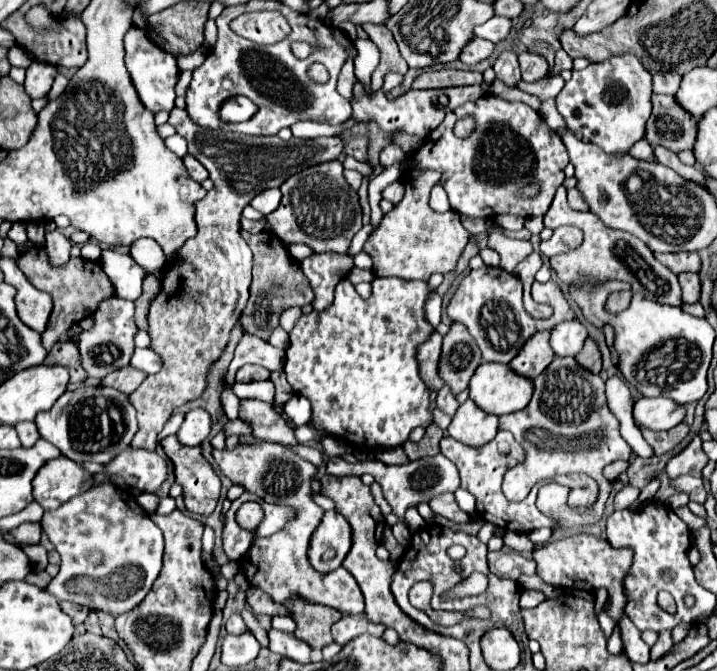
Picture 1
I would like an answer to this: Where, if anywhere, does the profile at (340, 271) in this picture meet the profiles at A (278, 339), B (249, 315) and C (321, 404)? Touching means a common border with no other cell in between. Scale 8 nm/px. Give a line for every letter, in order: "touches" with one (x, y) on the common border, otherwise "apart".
A: apart
B: touches (308, 281)
C: touches (333, 298)

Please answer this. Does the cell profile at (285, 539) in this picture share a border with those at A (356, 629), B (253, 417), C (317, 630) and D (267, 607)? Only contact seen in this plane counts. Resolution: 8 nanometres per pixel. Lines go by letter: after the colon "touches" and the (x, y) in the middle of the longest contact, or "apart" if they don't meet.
A: touches (353, 614)
B: touches (271, 441)
C: touches (314, 602)
D: touches (267, 593)

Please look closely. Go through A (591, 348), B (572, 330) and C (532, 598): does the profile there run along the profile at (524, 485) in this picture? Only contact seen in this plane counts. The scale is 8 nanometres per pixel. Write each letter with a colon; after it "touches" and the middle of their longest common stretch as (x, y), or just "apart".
A: touches (585, 367)
B: touches (565, 356)
C: apart

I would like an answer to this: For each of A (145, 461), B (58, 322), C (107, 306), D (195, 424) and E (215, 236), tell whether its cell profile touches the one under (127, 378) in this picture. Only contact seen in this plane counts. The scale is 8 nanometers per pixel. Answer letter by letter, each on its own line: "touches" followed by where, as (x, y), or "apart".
A: apart
B: apart
C: touches (115, 370)
D: apart
E: touches (139, 385)

